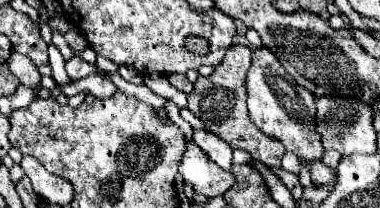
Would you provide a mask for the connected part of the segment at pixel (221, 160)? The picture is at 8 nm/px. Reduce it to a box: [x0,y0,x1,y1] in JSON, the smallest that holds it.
[194,129,232,169]

